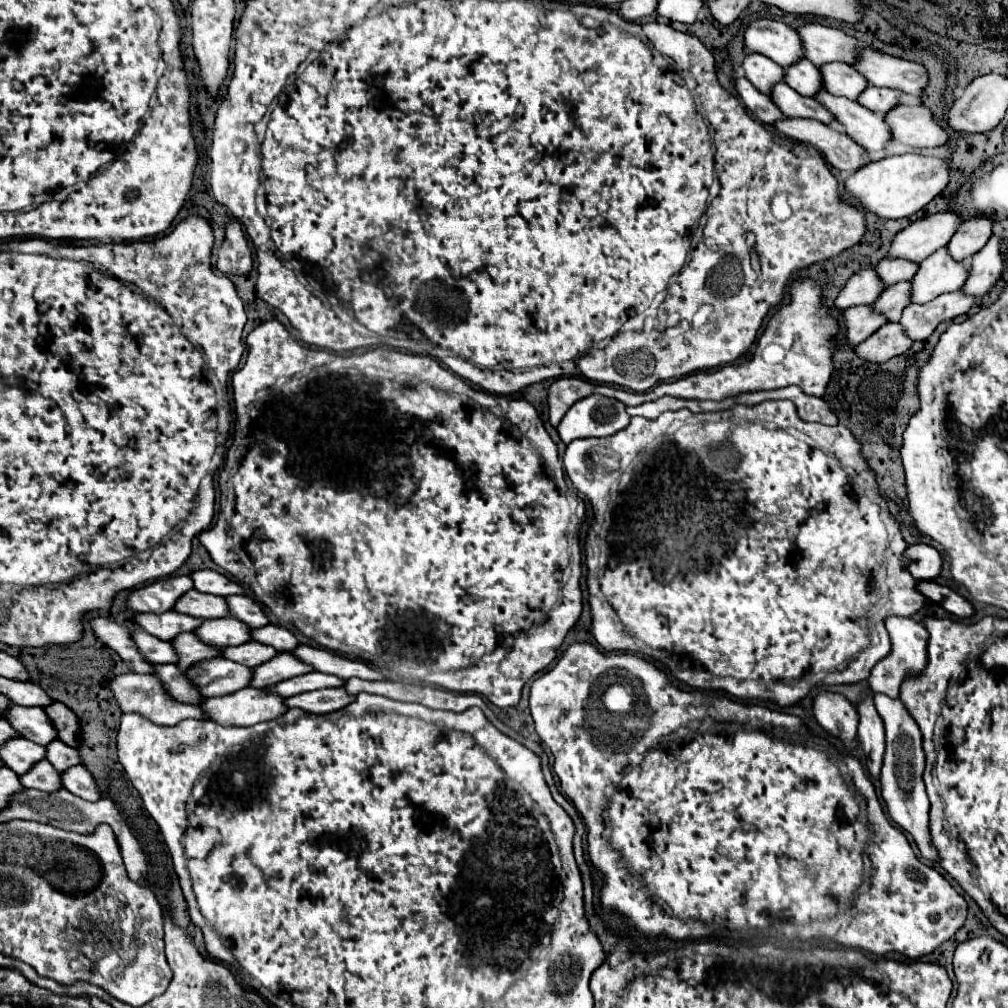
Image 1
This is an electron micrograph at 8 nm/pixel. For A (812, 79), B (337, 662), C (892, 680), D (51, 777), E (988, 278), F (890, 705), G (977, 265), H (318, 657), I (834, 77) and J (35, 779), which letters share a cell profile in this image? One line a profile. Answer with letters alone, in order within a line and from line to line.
A
B H
C
D J
E G
F
I

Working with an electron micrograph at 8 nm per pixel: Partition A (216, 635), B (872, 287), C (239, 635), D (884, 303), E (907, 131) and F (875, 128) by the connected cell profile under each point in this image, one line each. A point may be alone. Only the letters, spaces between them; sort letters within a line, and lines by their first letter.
A C
B
D
E
F

